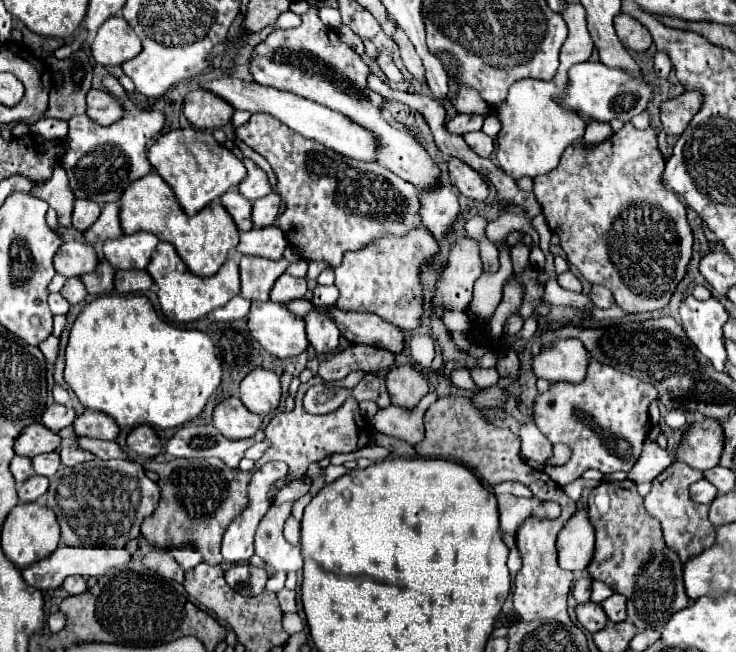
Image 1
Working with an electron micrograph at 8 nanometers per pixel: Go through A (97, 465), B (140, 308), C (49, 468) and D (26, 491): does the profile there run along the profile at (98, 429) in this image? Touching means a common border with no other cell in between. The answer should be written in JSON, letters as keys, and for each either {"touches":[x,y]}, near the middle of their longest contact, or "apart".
{"A":"apart","B":{"touches":[105,414]},"C":"apart","D":"apart"}

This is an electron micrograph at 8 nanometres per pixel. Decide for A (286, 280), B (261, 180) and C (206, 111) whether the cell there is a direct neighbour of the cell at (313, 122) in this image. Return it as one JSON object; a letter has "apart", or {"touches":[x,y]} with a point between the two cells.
{"A":"apart","B":"apart","C":{"touches":[217,96]}}

